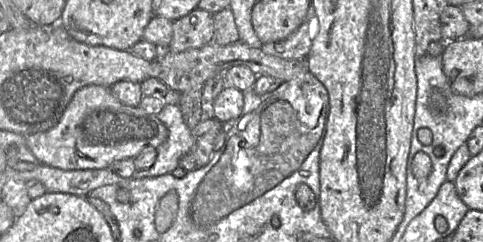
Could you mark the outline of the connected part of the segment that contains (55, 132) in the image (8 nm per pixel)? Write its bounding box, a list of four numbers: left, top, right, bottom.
[25,81,168,170]

